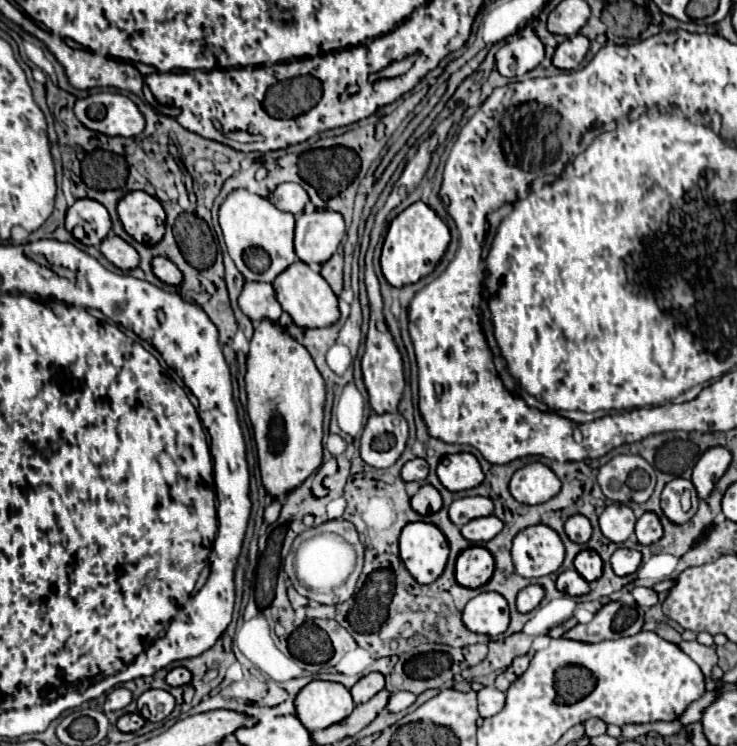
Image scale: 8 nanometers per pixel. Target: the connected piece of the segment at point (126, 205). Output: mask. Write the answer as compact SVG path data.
M129 192L117 206L125 232L141 244L155 246L165 232L165 210L147 192Z

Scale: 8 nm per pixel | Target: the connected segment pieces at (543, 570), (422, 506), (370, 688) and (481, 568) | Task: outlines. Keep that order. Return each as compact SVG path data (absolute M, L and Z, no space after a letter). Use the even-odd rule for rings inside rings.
M543 524L529 526L513 538L513 564L521 576L547 576L559 570L565 548L559 534Z
M423 484L419 492L411 498L411 508L417 514L435 514L437 510L441 510L441 506L441 494L431 484Z
M371 672L351 688L351 696L353 696L355 704L361 704L361 702L367 702L369 698L373 698L373 694L381 692L383 688L385 688L385 676L379 672Z
M471 546L457 558L455 578L465 588L479 588L493 576L493 556L487 548Z

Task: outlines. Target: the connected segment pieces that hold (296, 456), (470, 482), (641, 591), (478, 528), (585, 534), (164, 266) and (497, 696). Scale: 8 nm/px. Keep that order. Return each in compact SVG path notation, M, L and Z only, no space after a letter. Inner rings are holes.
M261 320L251 338L251 350L247 354L247 412L253 424L253 434L259 450L261 480L267 494L277 500L299 488L317 468L323 464L323 406L325 406L325 380L307 348L299 344L283 326ZM273 410L283 416L287 442L281 454L269 452L269 422Z
M459 452L437 466L437 476L449 492L471 490L483 482L483 470L473 454Z
M637 586L637 588L633 588L633 598L637 600L637 604L639 606L643 606L643 608L649 608L649 606L655 606L657 602L659 602L659 598L657 598L657 592L653 590L653 588L641 588L641 586Z
M485 516L485 518L475 518L471 522L467 522L461 528L461 534L465 540L473 542L473 544L485 544L491 538L495 538L503 528L503 522L497 516Z
M577 514L577 516L571 516L565 522L565 532L567 532L571 542L585 544L591 538L591 524L589 524L589 520L585 516Z
M155 258L153 260L153 272L155 272L155 276L161 280L161 282L165 282L165 284L171 284L171 286L179 286L181 282L183 282L183 274L181 274L181 270L171 262L171 260L167 260L167 258Z
M485 686L477 694L479 694L479 714L483 718L489 718L505 708L505 692L501 692L493 686Z

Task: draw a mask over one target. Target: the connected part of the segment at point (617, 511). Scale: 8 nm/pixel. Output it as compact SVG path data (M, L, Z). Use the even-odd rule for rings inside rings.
M611 504L599 516L599 528L603 536L615 544L623 544L633 534L635 522L637 518L633 510L625 504Z

